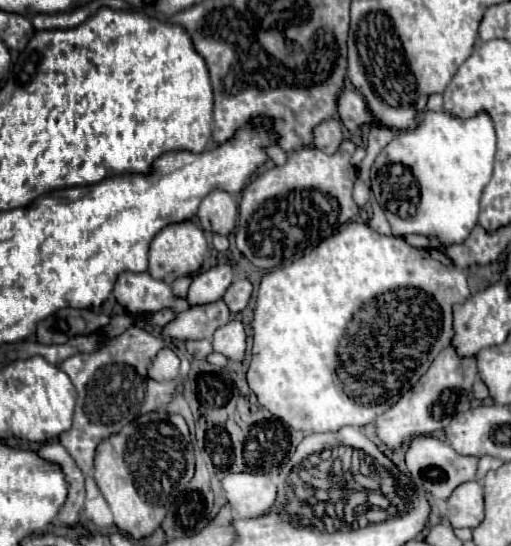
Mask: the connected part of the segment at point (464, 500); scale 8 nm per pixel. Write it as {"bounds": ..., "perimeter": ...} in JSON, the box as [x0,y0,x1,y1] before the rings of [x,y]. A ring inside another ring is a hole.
{"bounds":[446,481,484,529],"perimeter":[[[468,481],[458,485],[448,499],[446,519],[452,527],[470,527],[474,529],[484,519],[484,499],[482,499],[482,483]]]}

